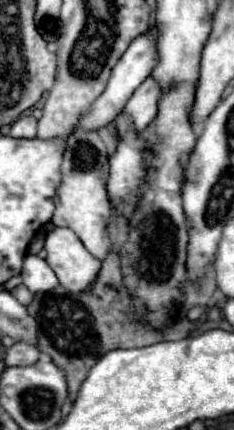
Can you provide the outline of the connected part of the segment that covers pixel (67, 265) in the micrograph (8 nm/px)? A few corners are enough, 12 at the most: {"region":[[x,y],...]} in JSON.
{"region":[[72,230],[46,236],[46,262],[72,294],[88,290],[102,262]]}

